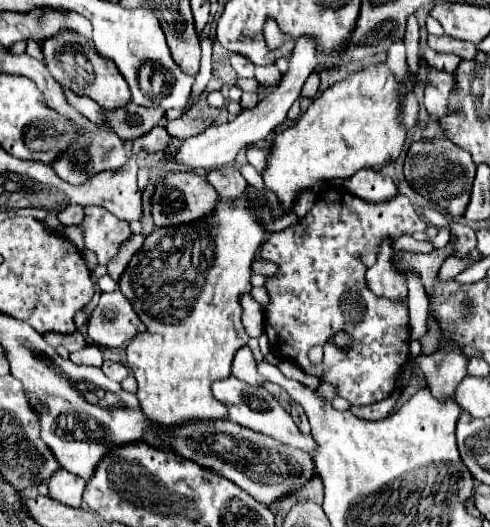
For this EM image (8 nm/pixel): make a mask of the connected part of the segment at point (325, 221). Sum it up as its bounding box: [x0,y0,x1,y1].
[259,185,427,405]

